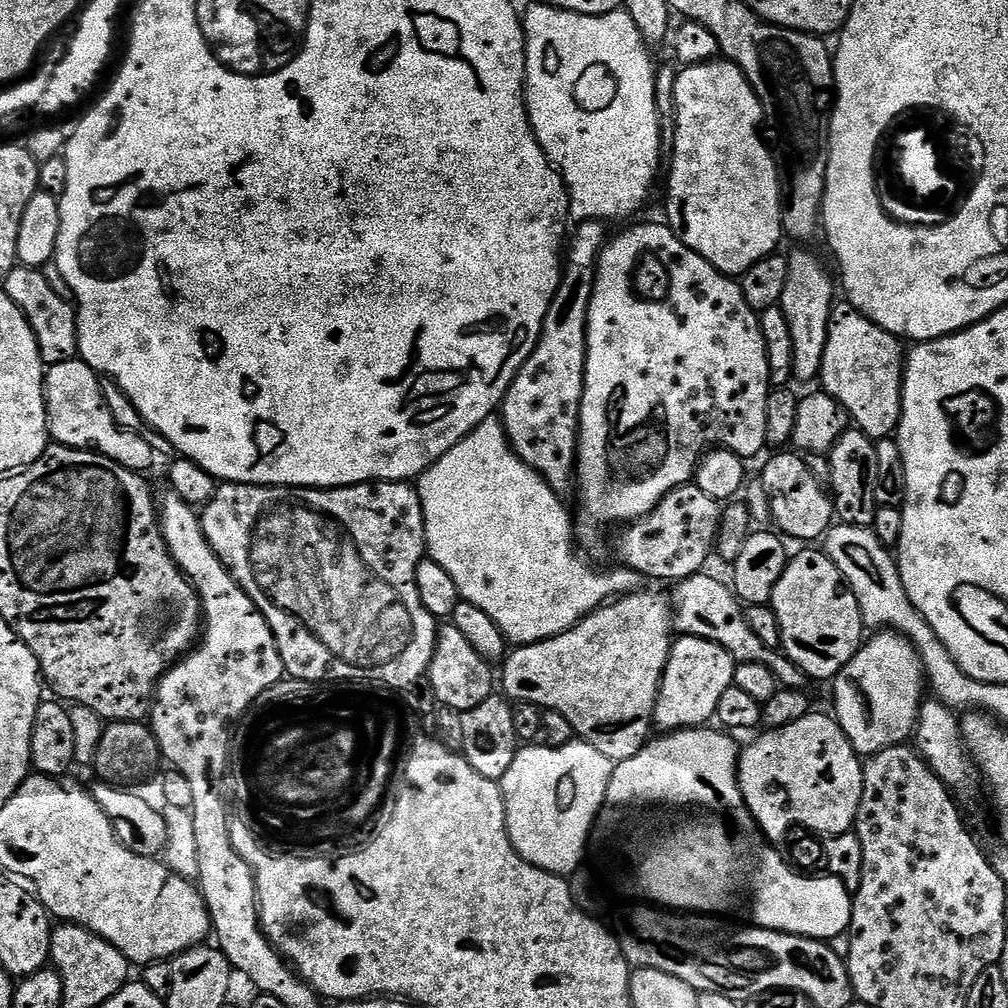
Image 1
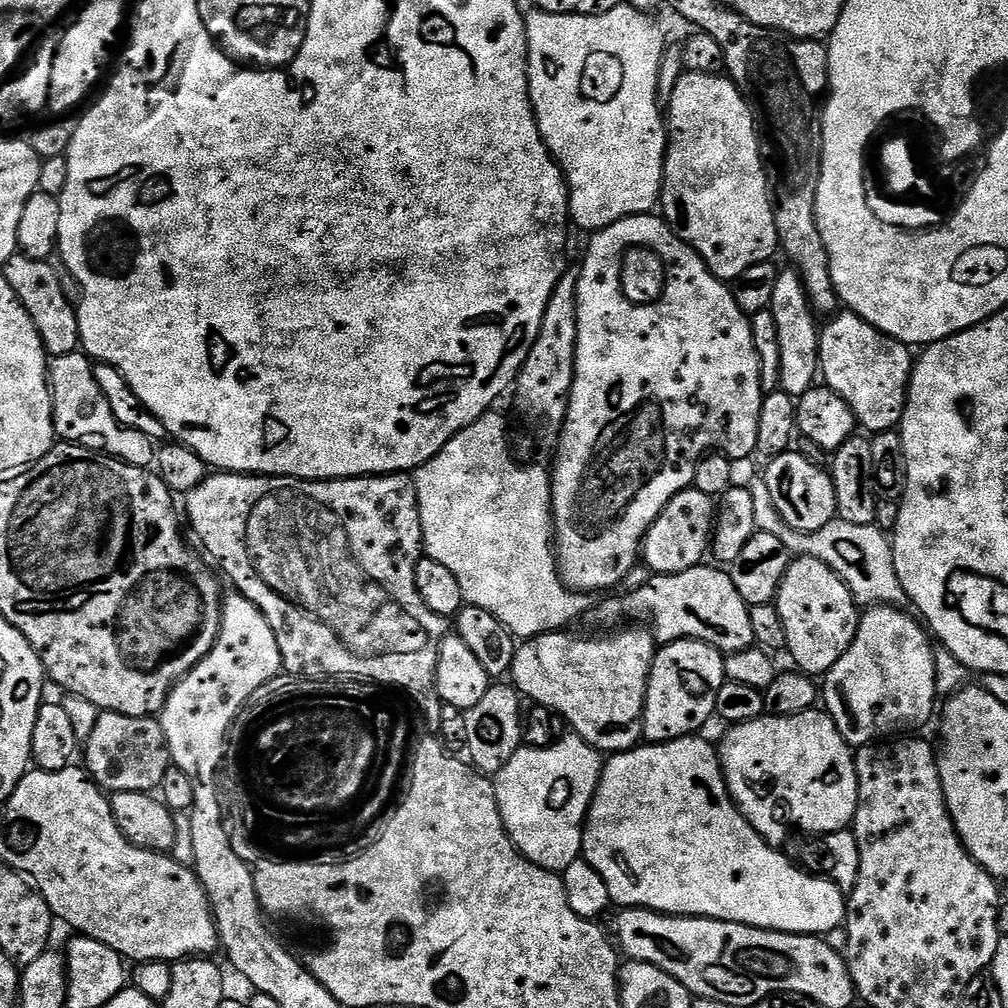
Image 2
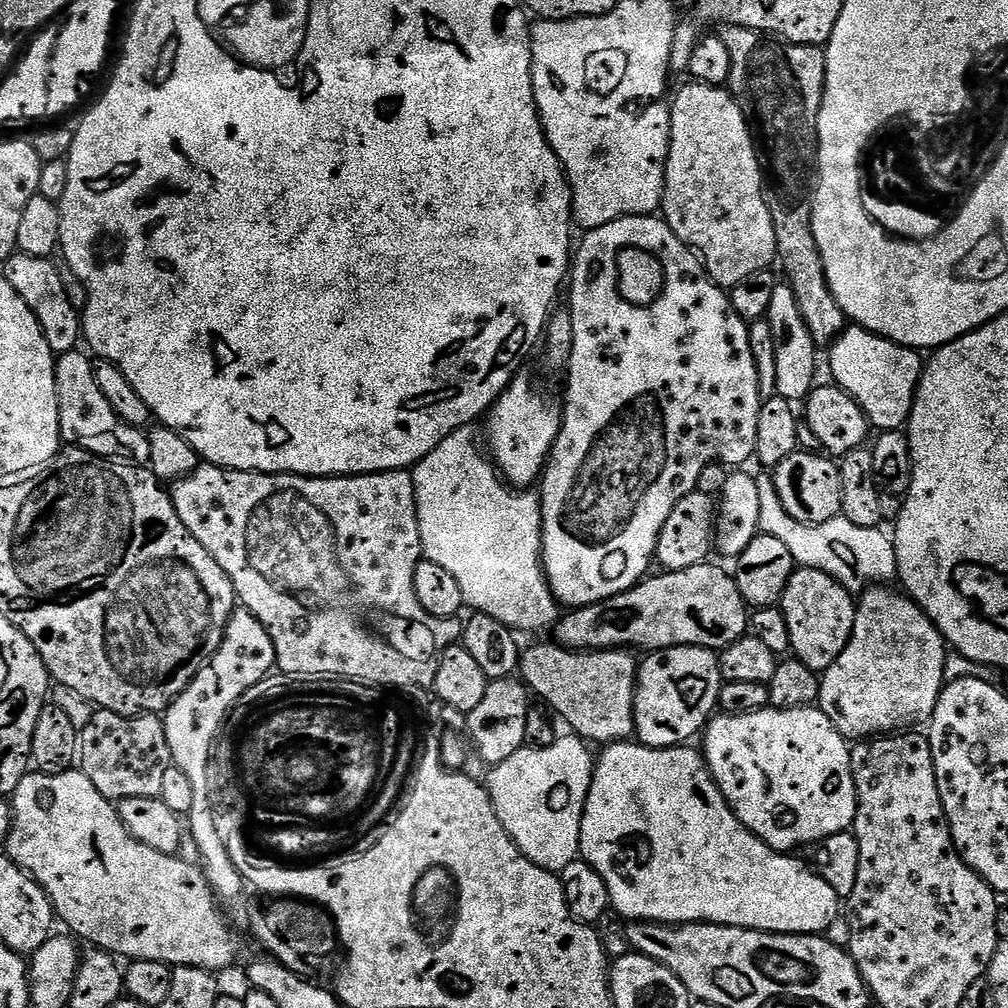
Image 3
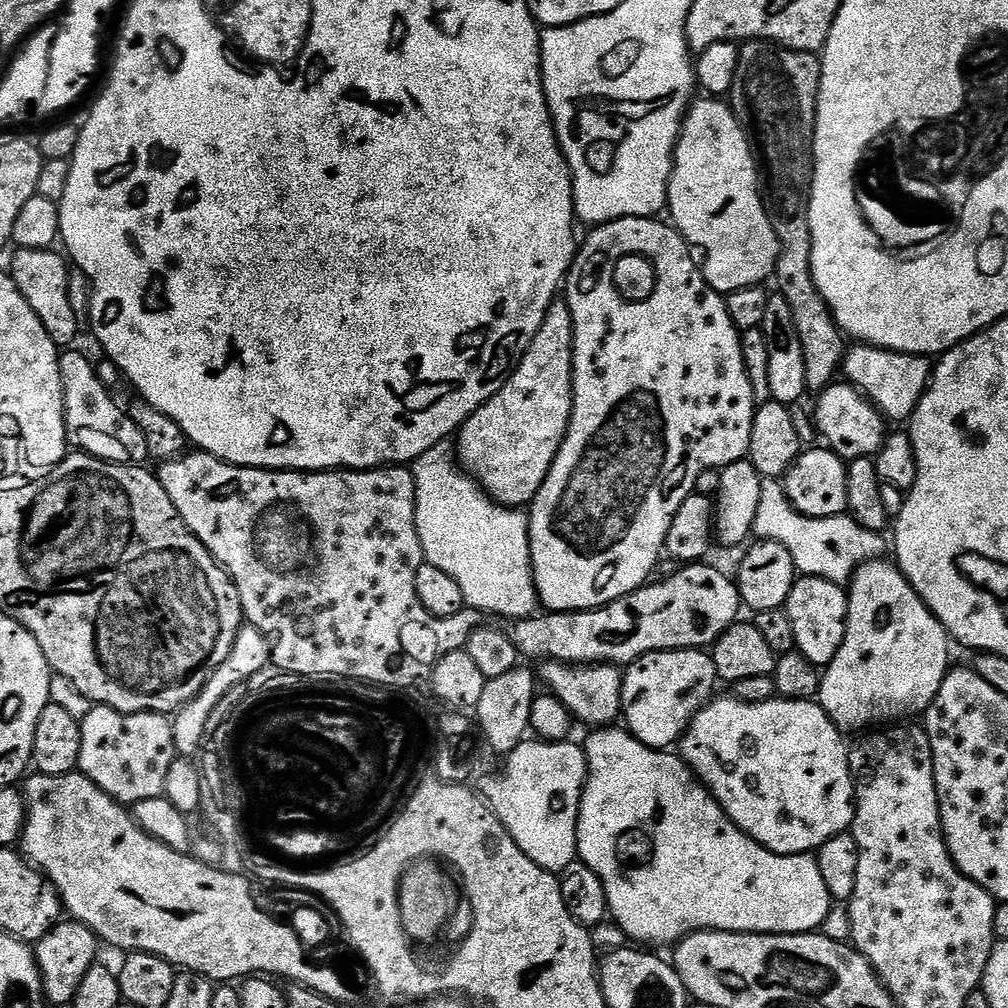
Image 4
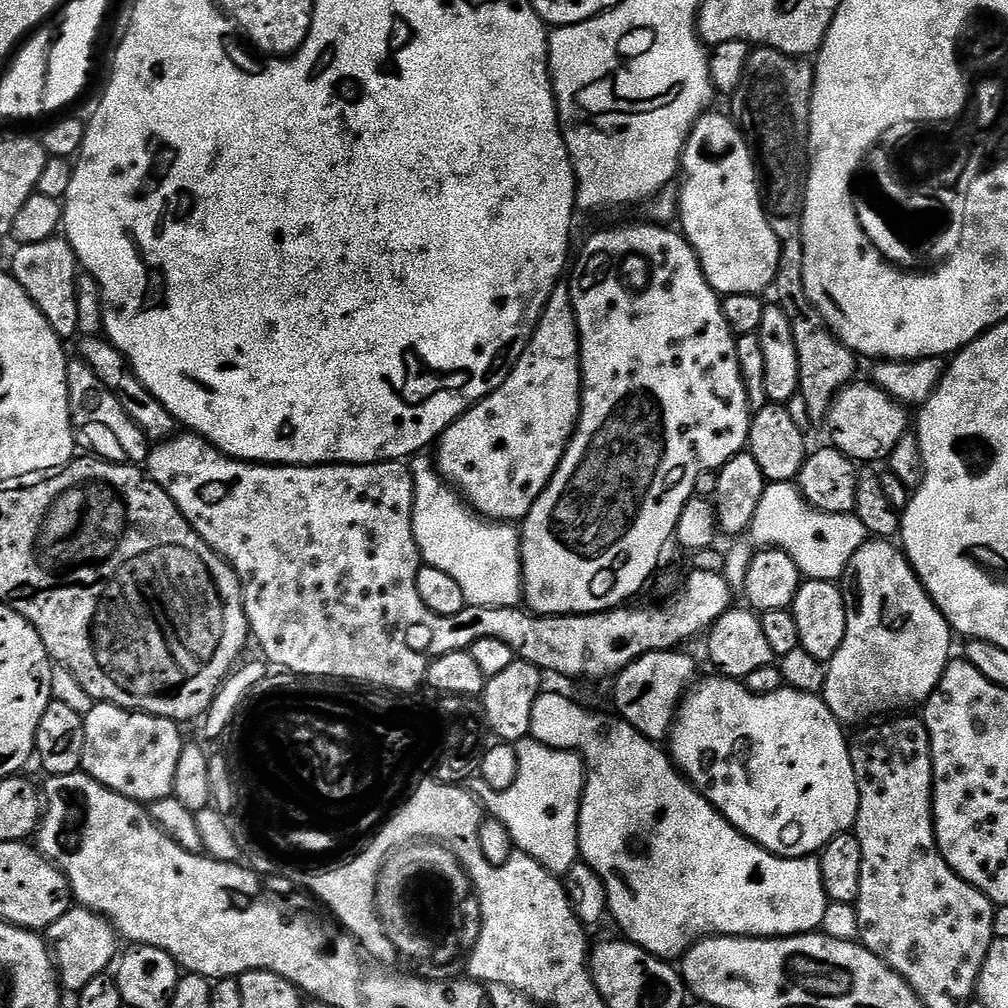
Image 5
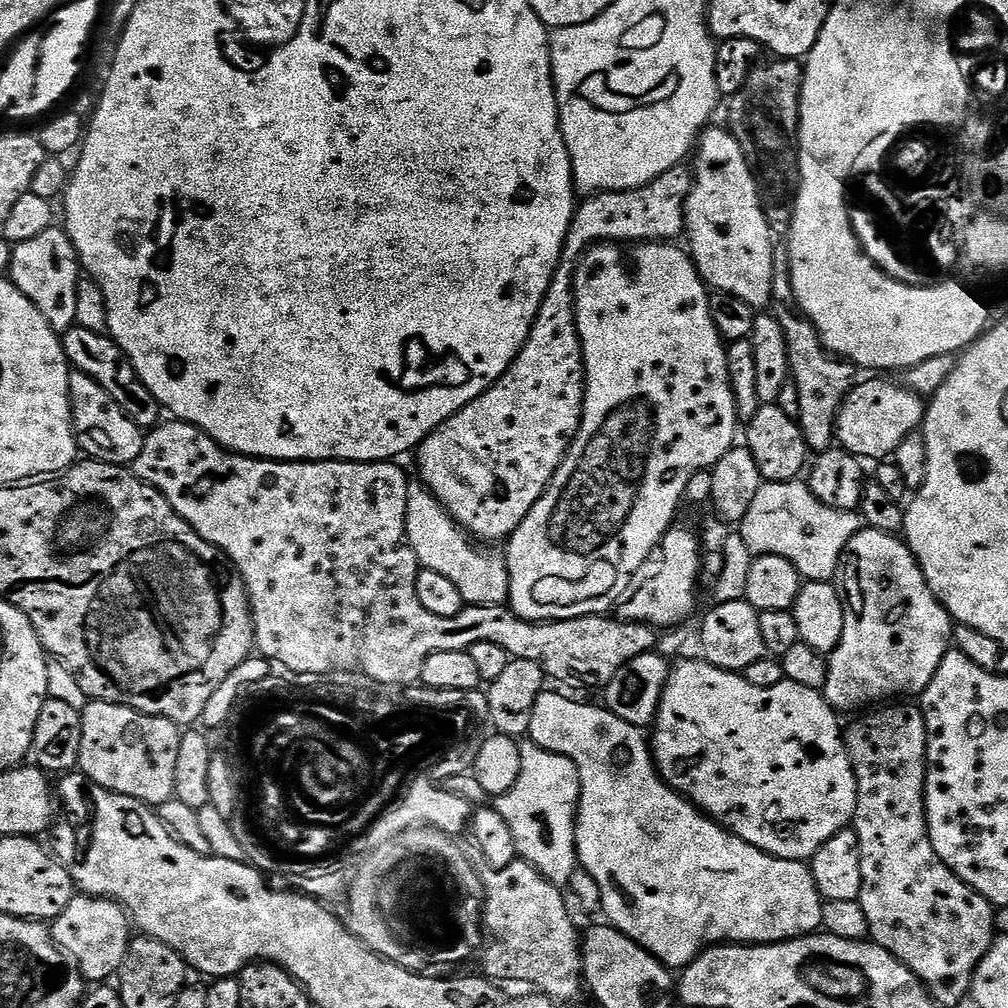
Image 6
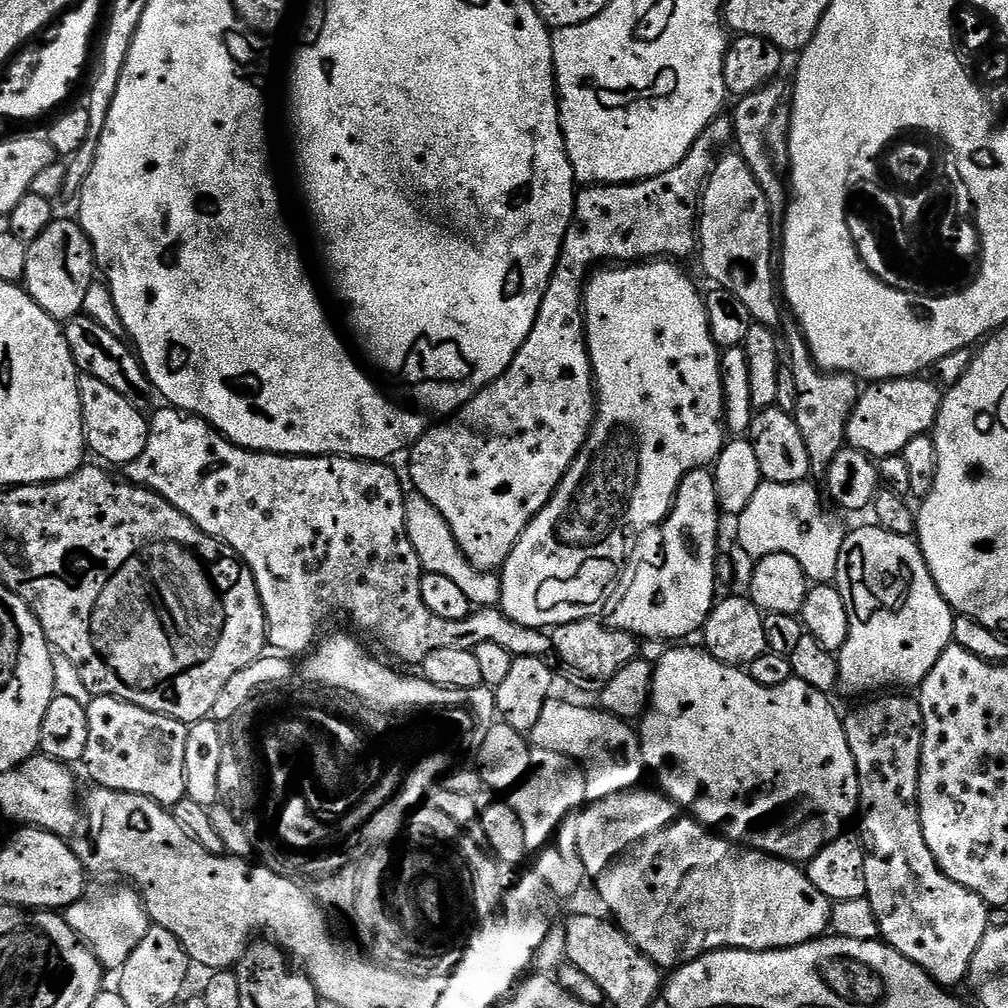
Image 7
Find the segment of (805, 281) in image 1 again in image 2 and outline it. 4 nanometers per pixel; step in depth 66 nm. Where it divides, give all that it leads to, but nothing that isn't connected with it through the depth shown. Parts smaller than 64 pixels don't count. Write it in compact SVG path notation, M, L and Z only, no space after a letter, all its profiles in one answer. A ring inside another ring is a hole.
M787 270L788 272L781 271L776 277L776 282L774 284L774 298L772 299L772 307L770 311L774 314L774 322L778 325L778 340L781 347L782 353L782 370L780 371L780 391L795 396L797 398L806 395L810 389L817 383L818 377L820 376L820 333L822 331L821 325L818 323L816 325L816 320L818 321L817 313L812 311L812 303L806 292L806 286L804 285L803 278L800 277L799 272L795 270Z

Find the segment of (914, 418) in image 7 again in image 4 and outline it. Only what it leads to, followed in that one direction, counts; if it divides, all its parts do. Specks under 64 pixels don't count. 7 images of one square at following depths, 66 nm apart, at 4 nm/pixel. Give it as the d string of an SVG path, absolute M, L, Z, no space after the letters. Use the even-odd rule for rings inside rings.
M833 382L817 395L812 417L817 433L841 460L851 462L863 456L875 457L884 444L886 421L865 396L847 382Z

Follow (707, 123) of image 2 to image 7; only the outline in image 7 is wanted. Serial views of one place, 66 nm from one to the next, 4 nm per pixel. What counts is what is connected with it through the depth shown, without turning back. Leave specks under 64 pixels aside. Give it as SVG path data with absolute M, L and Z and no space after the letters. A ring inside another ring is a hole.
M739 154L732 156L721 155L714 165L714 171L708 177L708 183L704 185L702 199L698 209L698 257L700 256L700 264L704 267L704 272L713 281L713 285L730 290L730 294L734 294L734 298L738 298L746 306L746 310L750 310L753 321L757 324L764 324L767 328L773 330L779 329L782 324L782 315L780 316L780 308L776 305L776 296L778 300L778 280L772 277L772 219L773 213L768 207L768 199L766 194L760 189L760 181L756 178L756 173L750 170L750 166L746 166L746 162Z

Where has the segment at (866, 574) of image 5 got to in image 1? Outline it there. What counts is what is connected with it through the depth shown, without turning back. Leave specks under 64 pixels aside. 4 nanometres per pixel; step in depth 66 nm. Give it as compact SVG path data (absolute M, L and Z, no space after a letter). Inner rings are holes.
M880 630L875 633L872 641L861 643L854 658L831 681L832 704L836 707L834 719L846 738L852 744L852 749L861 758L867 758L876 752L894 748L905 743L904 740L913 735L920 719L920 705L926 696L926 677L924 661L920 653L905 636L895 630Z

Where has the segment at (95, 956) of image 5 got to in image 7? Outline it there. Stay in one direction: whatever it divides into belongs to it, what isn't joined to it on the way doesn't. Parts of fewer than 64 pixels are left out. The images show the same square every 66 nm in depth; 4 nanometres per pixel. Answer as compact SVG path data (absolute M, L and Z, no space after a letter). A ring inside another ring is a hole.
M120 884L113 888L100 888L97 892L85 891L82 899L71 904L63 913L64 921L68 923L72 933L87 944L100 967L105 970L119 970L126 958L134 954L134 946L138 946L142 938L146 938L150 927L148 911L144 909L139 891L135 887Z

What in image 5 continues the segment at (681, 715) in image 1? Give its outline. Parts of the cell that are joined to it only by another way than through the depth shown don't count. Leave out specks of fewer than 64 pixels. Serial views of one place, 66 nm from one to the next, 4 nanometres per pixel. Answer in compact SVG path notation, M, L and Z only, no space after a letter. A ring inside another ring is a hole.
M684 650L646 654L616 673L616 685L612 688L612 700L617 708L615 711L621 720L634 726L634 730L638 730L646 739L653 742L663 741L663 736L665 739L671 733L673 719L686 695L685 689L693 683L692 675L695 672L696 664Z

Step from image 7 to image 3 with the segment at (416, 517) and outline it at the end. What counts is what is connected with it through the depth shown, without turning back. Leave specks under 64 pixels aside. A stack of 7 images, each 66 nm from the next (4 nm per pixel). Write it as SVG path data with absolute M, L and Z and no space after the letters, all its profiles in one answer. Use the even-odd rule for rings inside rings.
M464 424L458 430L454 430L446 438L442 438L442 442L438 442L438 446L434 446L434 450L430 450L430 454L426 454L426 458L419 460L411 469L414 490L416 491L416 513L418 514L418 526L420 527L420 546L423 559L438 562L438 566L442 566L446 570L450 570L450 574L454 574L458 586L462 586L464 603L469 609L472 608L476 612L485 612L490 618L498 618L498 622L502 622L505 626L520 634L523 634L523 632L536 632L539 628L551 629L556 621L560 619L562 608L556 599L555 592L552 591L548 574L544 570L540 497L535 491L517 491L515 487L505 483L495 463L485 455L482 448L482 453L480 453L480 448L476 445L476 432L474 429L475 427L472 424Z

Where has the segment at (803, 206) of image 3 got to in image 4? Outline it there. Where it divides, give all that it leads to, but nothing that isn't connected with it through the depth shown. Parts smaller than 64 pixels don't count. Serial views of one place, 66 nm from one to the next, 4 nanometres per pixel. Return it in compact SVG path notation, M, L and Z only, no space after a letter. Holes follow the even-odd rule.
M766 40L747 41L740 48L738 70L730 93L730 107L746 134L748 144L752 147L752 157L762 185L760 197L770 218L770 226L780 243L774 273L775 291L790 308L790 318L794 318L794 330L798 334L798 342L802 342L802 358L806 362L807 391L812 394L823 392L837 379L846 351L845 337L836 325L832 311L826 306L822 294L818 294L814 286L810 266L812 246L808 238L808 193L812 186L812 133L816 127L820 61L821 57L815 52L799 52L797 48L786 48L783 44L774 44Z

